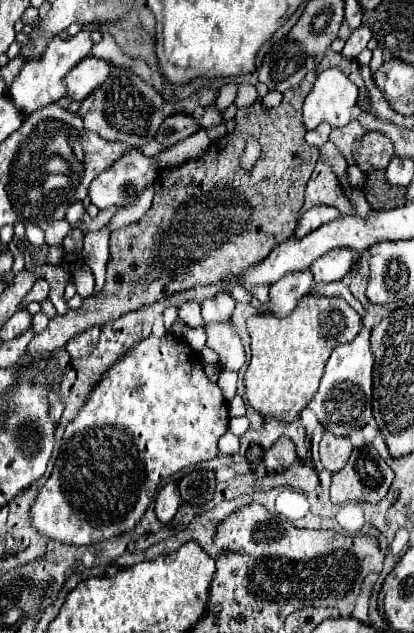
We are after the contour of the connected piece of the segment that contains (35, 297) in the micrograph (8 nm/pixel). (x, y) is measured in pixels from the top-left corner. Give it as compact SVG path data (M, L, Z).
M38 279L38 281L34 283L34 287L30 289L30 293L24 297L23 302L26 303L25 305L28 305L30 301L38 301L38 303L40 303L42 299L48 297L48 289L50 289L48 283L46 283L44 279Z

